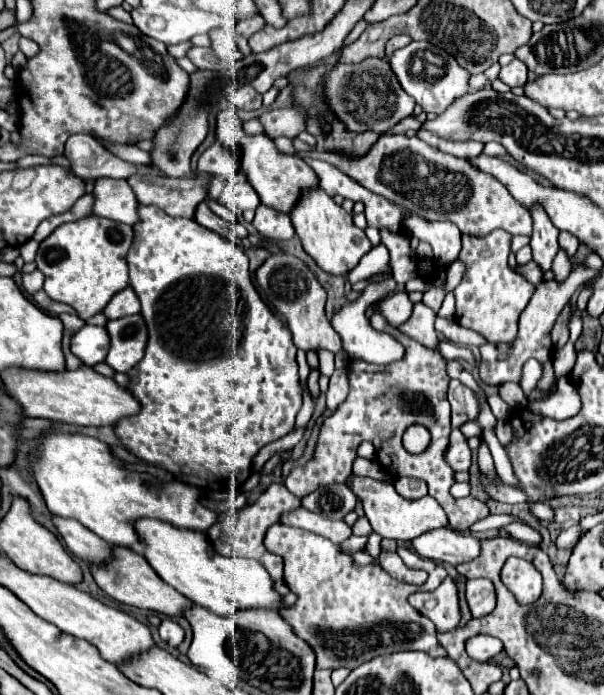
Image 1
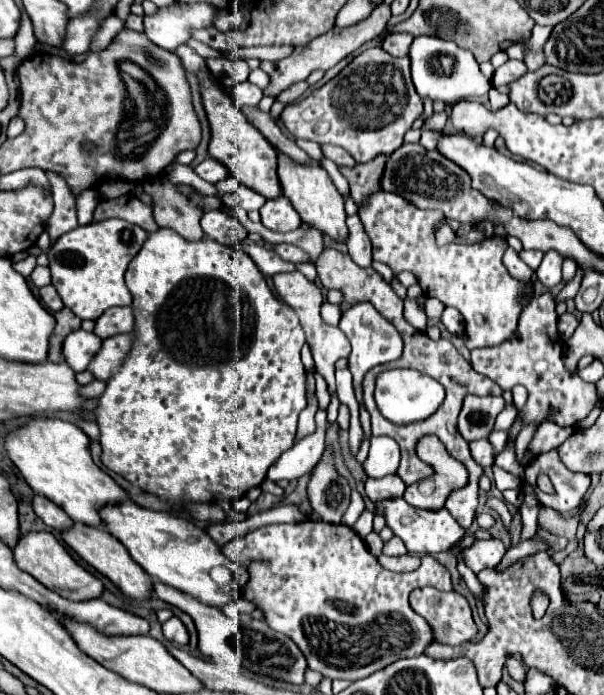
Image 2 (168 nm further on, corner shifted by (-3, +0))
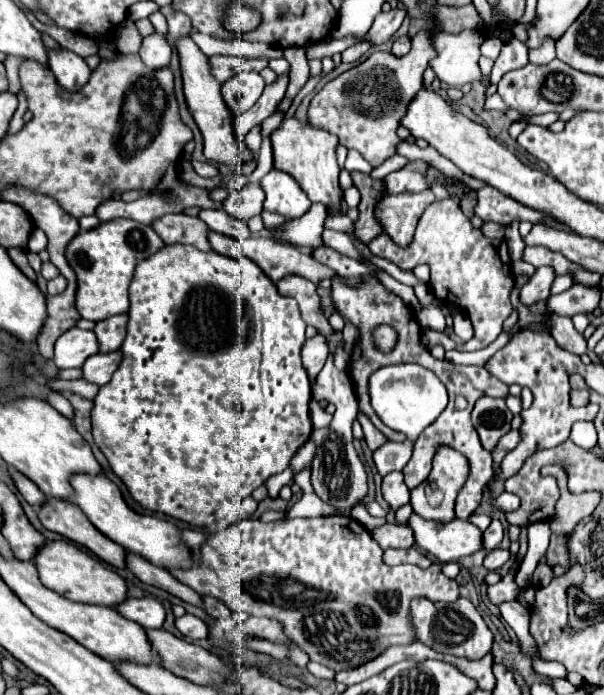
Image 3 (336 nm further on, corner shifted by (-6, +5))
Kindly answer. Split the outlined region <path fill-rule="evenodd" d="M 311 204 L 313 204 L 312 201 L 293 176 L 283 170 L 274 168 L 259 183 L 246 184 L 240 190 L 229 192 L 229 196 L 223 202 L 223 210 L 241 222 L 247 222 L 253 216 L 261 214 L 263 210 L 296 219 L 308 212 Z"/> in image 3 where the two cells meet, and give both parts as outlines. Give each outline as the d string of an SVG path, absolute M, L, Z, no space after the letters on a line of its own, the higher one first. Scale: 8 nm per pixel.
M270 170L259 183L265 195L263 210L268 212L296 219L313 204L297 180L283 170Z
M250 183L242 186L240 190L229 192L229 196L223 202L223 210L236 220L247 222L263 212L264 200L264 190L260 183Z

